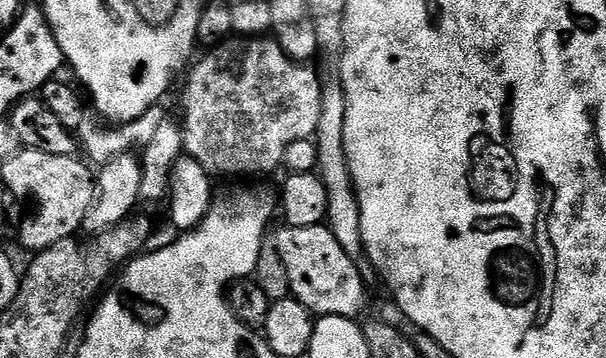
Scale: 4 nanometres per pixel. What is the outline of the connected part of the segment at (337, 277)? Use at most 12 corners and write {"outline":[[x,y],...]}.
{"outline":[[324,224],[274,240],[291,295],[317,317],[359,317],[368,288]]}

